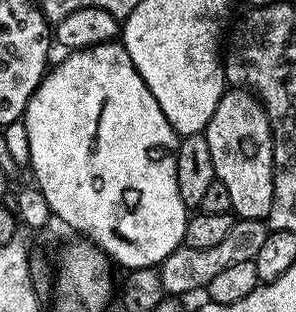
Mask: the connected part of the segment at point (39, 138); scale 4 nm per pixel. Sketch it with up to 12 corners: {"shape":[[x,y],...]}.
{"shape":[[121,42],[21,123],[52,217],[124,270],[181,247],[181,137]]}

